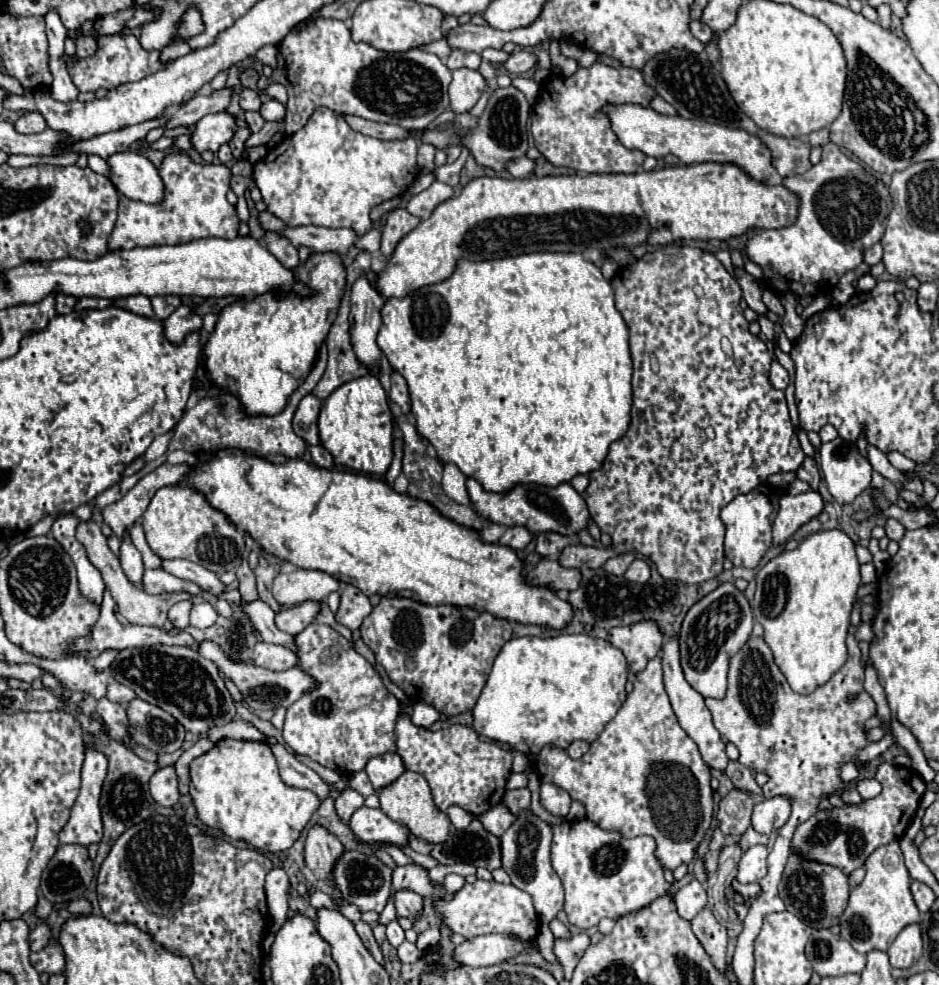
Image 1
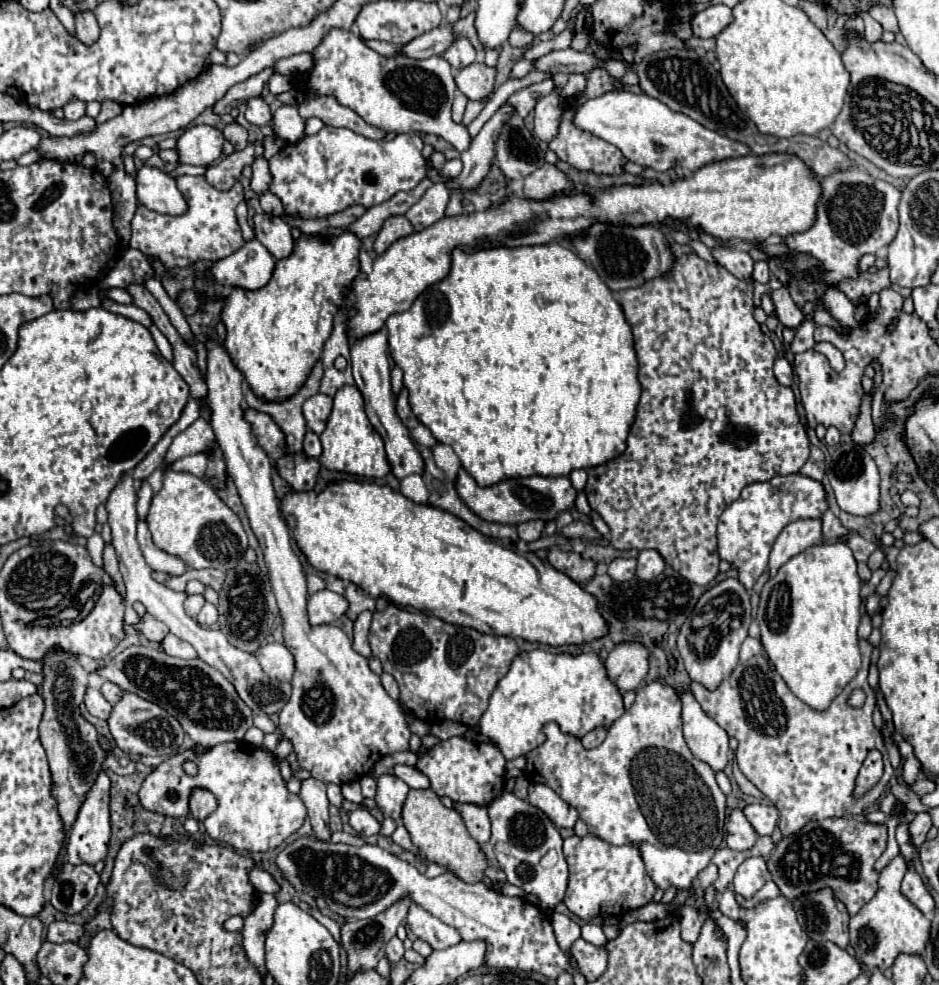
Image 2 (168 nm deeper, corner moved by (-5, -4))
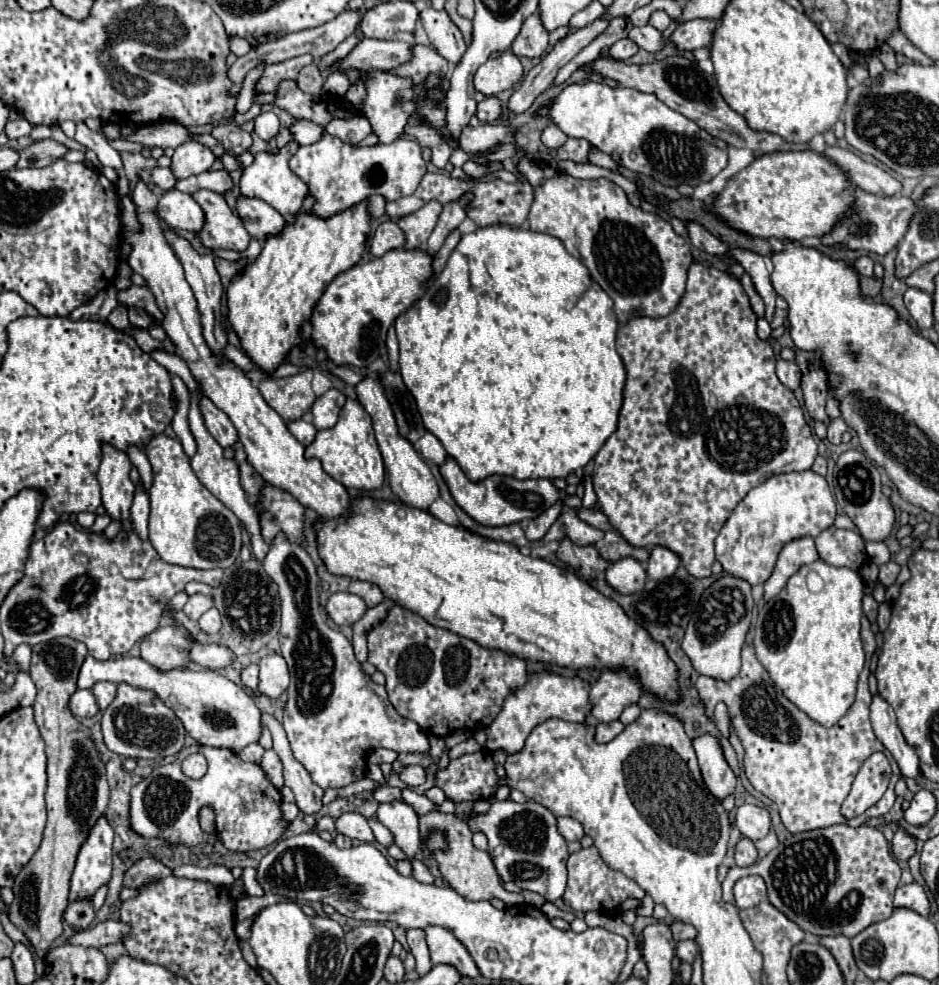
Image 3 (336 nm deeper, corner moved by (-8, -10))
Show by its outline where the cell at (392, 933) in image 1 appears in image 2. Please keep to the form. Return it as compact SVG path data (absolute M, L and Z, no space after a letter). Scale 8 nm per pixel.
M392 937L392 939L388 941L388 945L386 945L386 959L388 959L390 963L398 963L398 961L402 959L402 955L404 955L402 941L400 941L398 937Z

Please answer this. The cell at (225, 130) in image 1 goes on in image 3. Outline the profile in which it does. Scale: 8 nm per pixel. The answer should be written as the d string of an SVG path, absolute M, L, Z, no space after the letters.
M185 141L183 145L179 145L173 153L173 175L177 179L185 179L191 175L199 175L211 169L211 165L215 163L215 155L209 147L205 147L199 141Z

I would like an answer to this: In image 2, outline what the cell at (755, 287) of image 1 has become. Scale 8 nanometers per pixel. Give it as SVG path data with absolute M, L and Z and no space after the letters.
M720 245L720 247L714 247L714 249L712 249L712 255L714 255L714 259L716 259L722 267L726 267L734 277L738 277L738 279L742 279L742 281L750 281L754 261L752 261L752 257L750 257L746 251L738 251L738 249L734 249L734 247L724 247L724 245Z

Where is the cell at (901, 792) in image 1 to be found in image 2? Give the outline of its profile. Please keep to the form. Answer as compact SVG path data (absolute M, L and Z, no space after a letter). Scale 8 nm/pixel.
M848 817L814 821L814 823L808 823L806 827L802 827L798 833L790 835L790 837L782 837L780 843L776 845L776 849L772 851L772 855L766 859L772 881L778 885L780 893L786 899L794 901L794 899L798 899L798 895L804 895L804 893L810 893L810 891L820 891L822 887L830 887L834 891L834 897L840 903L844 903L850 917L854 917L878 891L880 873L874 869L874 863L884 853L886 839L888 839L886 825L870 825L870 823L858 823L858 821L854 821L854 825L856 825L854 839L842 839L842 833L846 829L850 829L850 819Z

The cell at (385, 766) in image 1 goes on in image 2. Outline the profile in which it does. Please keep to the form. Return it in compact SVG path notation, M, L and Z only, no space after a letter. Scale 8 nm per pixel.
M382 775L378 779L378 793L376 793L376 805L382 811L384 817L394 819L396 823L400 823L400 815L402 815L402 805L406 801L410 787L398 779L396 775Z

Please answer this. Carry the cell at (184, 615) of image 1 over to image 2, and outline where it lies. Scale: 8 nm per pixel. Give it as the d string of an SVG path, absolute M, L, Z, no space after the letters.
M190 595L186 601L184 601L184 607L186 607L186 613L190 615L190 617L196 617L198 615L198 611L202 609L202 605L204 605L206 601L204 601L204 597L202 595Z

